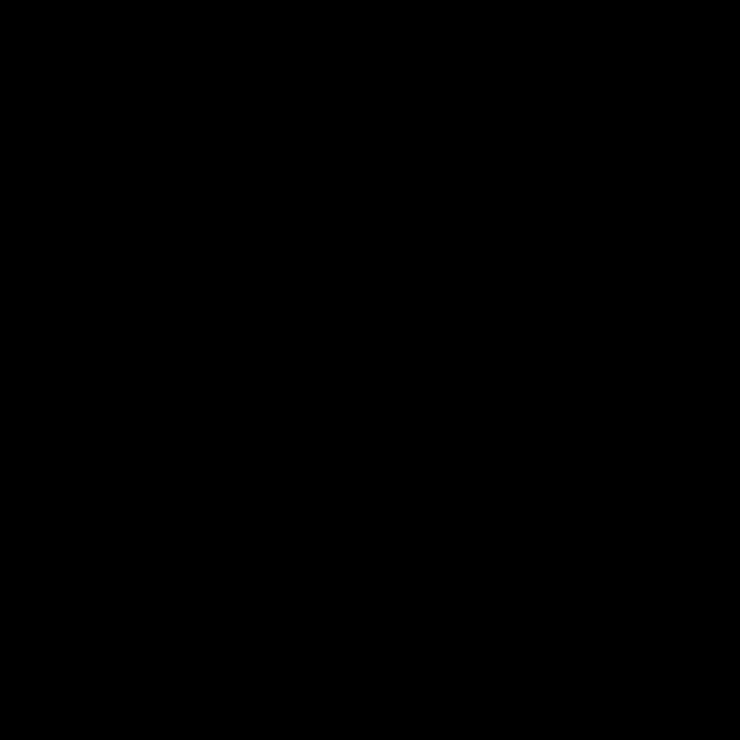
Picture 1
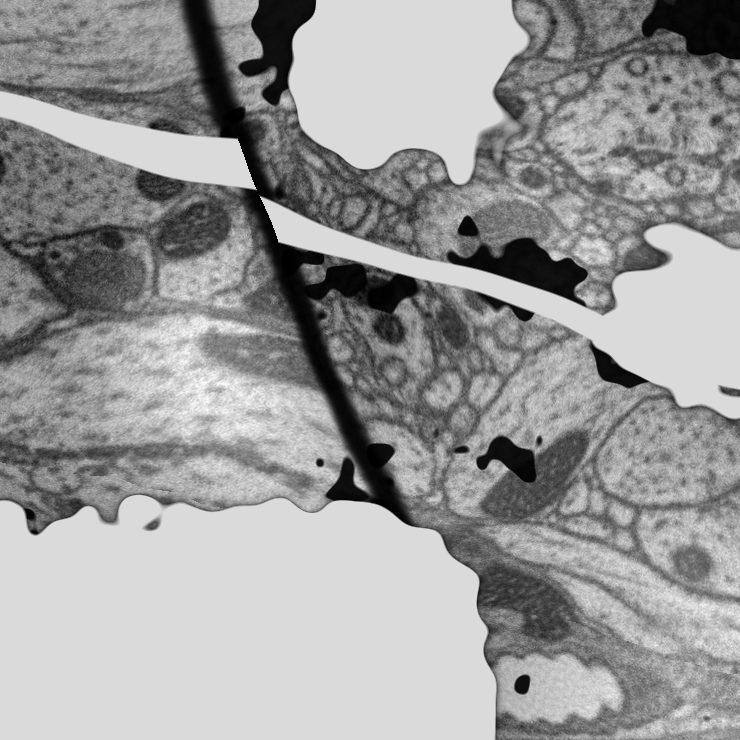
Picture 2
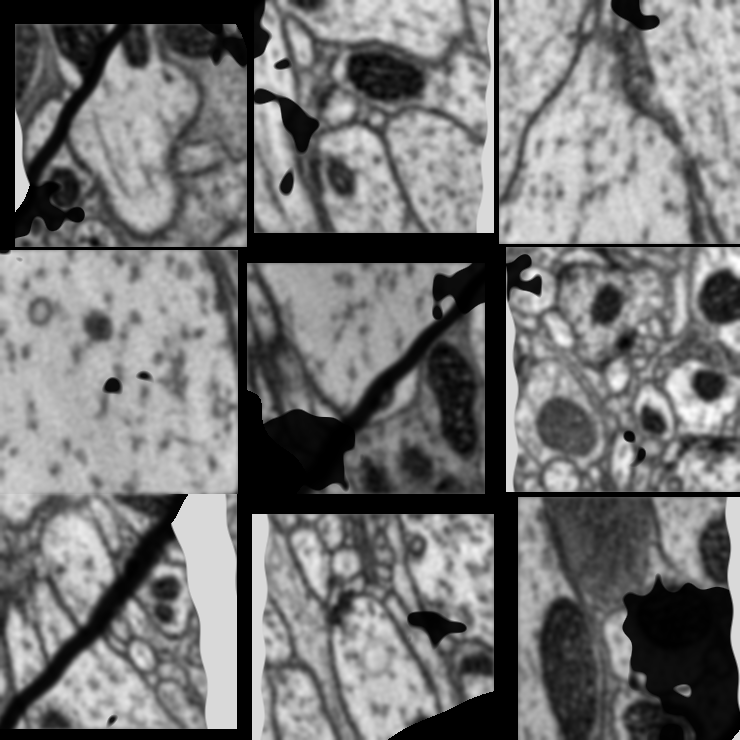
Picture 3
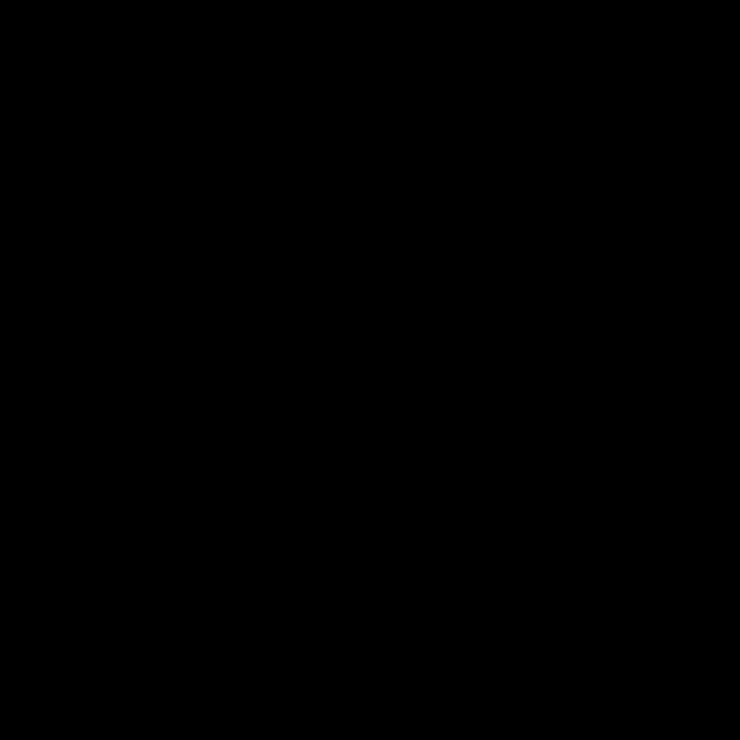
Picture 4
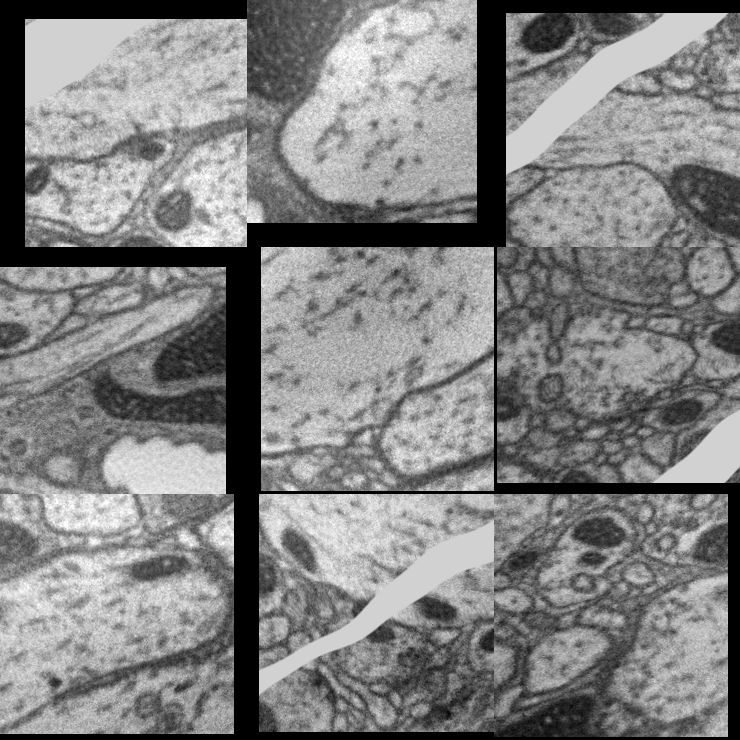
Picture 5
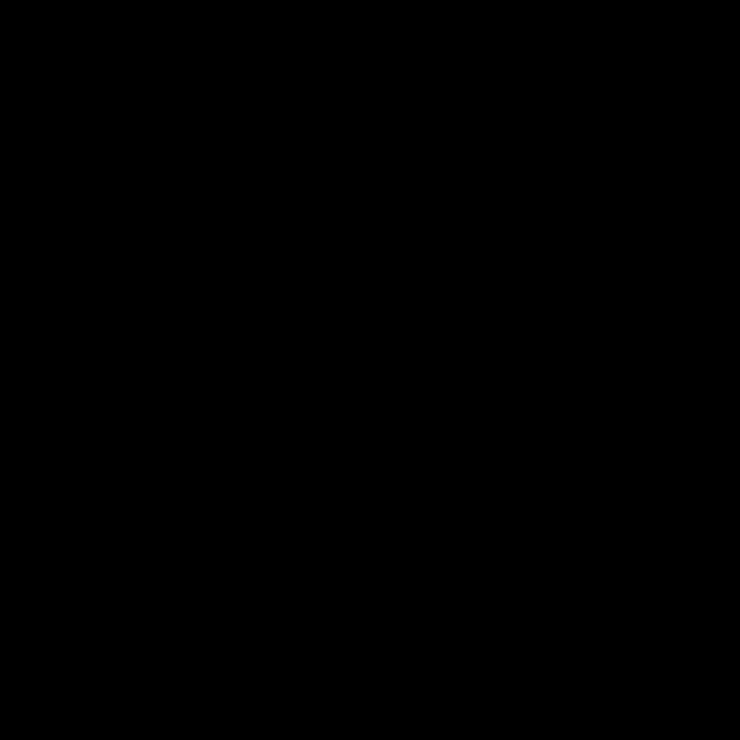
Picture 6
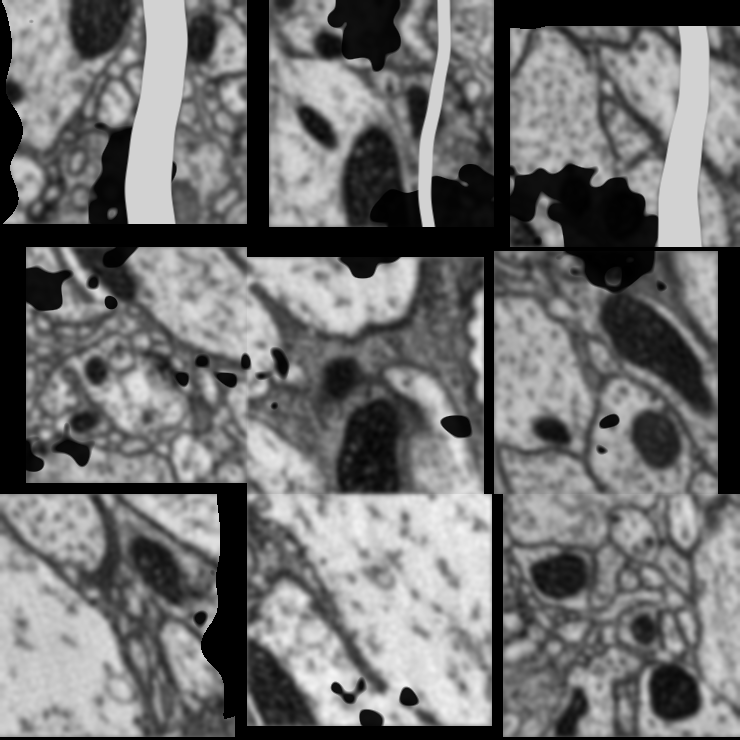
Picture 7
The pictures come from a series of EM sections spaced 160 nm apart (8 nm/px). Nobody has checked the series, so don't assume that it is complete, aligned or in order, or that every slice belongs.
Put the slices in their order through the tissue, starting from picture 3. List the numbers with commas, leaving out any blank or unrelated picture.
3, 2, 5, 7

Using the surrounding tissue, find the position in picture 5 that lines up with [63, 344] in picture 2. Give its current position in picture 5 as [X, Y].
[206, 556]

